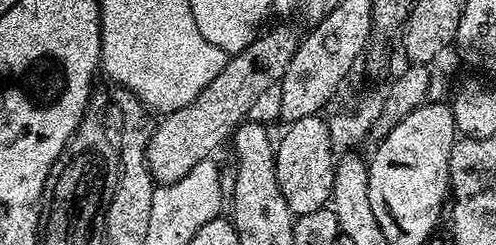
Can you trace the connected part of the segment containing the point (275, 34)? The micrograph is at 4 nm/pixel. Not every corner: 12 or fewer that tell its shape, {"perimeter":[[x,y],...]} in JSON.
{"perimeter":[[281,24],[234,52],[187,106],[164,113],[145,157],[183,179],[278,87],[299,43]]}

